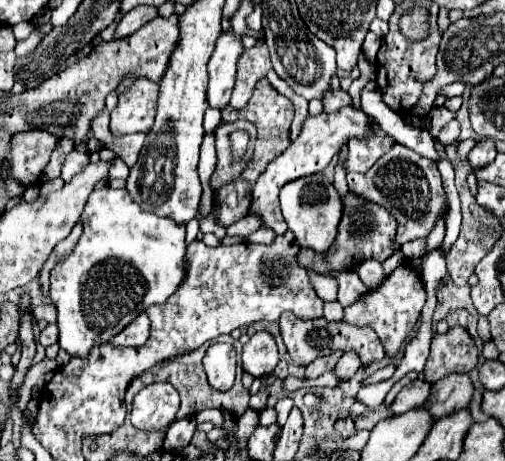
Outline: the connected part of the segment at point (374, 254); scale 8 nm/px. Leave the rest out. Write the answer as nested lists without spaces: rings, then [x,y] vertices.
[[[347,195],[343,201],[343,217],[339,223],[339,233],[337,239],[333,243],[333,247],[325,253],[313,253],[309,249],[301,249],[301,253],[297,253],[295,261],[297,265],[305,267],[305,269],[313,269],[315,273],[327,275],[331,269],[355,269],[357,263],[361,263],[363,259],[377,259],[383,261],[389,255],[393,255],[391,249],[391,241],[395,237],[395,217],[389,215],[385,209],[381,209],[379,205],[365,201],[357,195]]]

